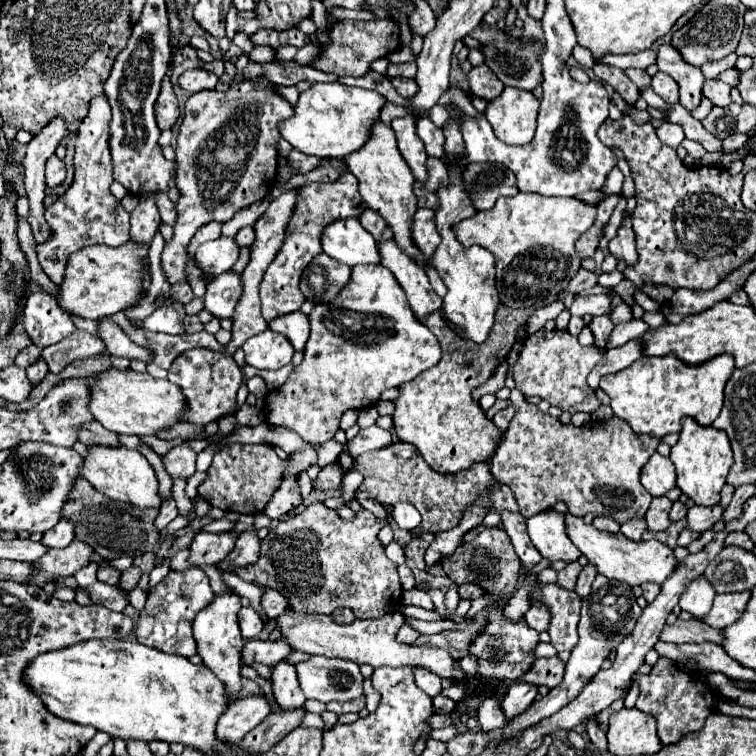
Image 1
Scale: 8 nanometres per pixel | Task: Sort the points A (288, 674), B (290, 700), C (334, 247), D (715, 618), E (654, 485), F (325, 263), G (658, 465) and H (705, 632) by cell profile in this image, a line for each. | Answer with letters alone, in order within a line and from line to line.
A B
C
D
E G
F
H

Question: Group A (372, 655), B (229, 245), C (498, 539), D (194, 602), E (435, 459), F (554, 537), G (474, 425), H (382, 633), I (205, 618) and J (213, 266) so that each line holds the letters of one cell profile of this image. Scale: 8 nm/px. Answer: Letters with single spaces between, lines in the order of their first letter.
A H
B J
C
D
E G
F
I

